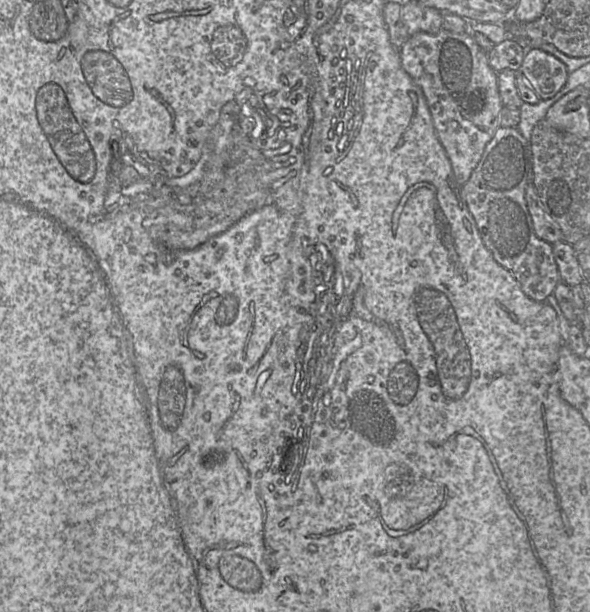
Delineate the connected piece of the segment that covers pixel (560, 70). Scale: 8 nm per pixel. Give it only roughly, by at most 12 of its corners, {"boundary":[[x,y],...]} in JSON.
{"boundary":[[527,48],[517,72],[542,100],[565,85],[561,60]]}

